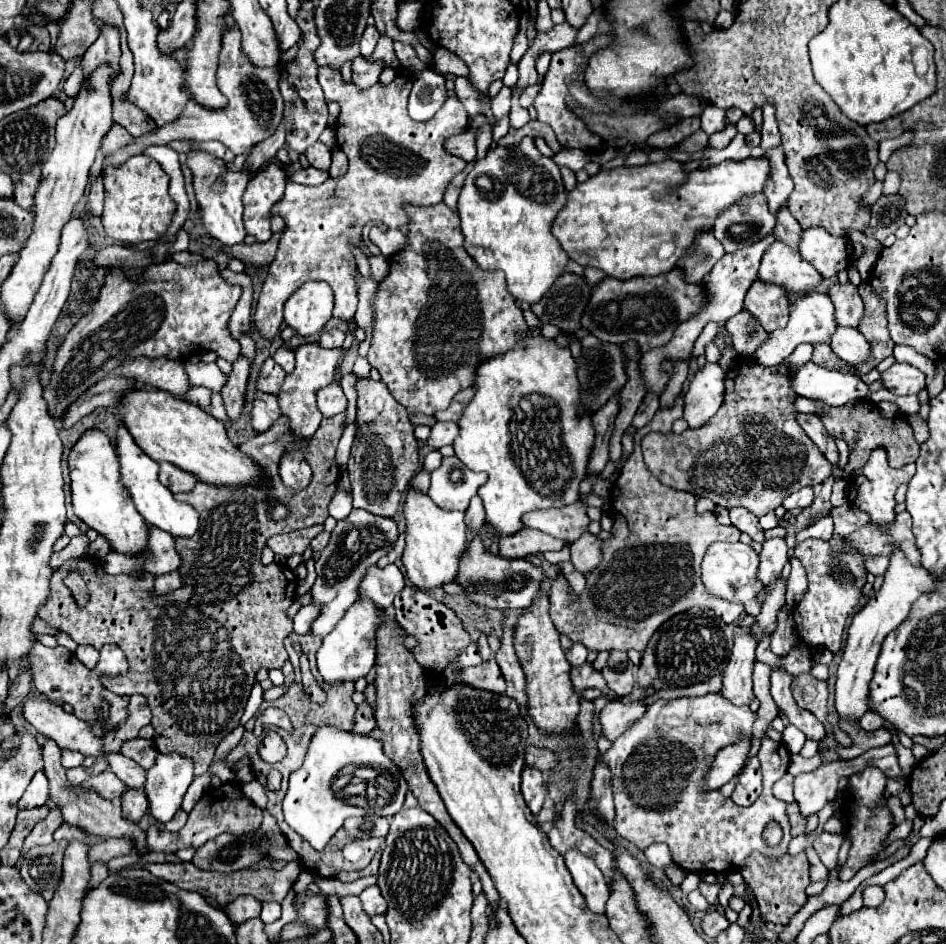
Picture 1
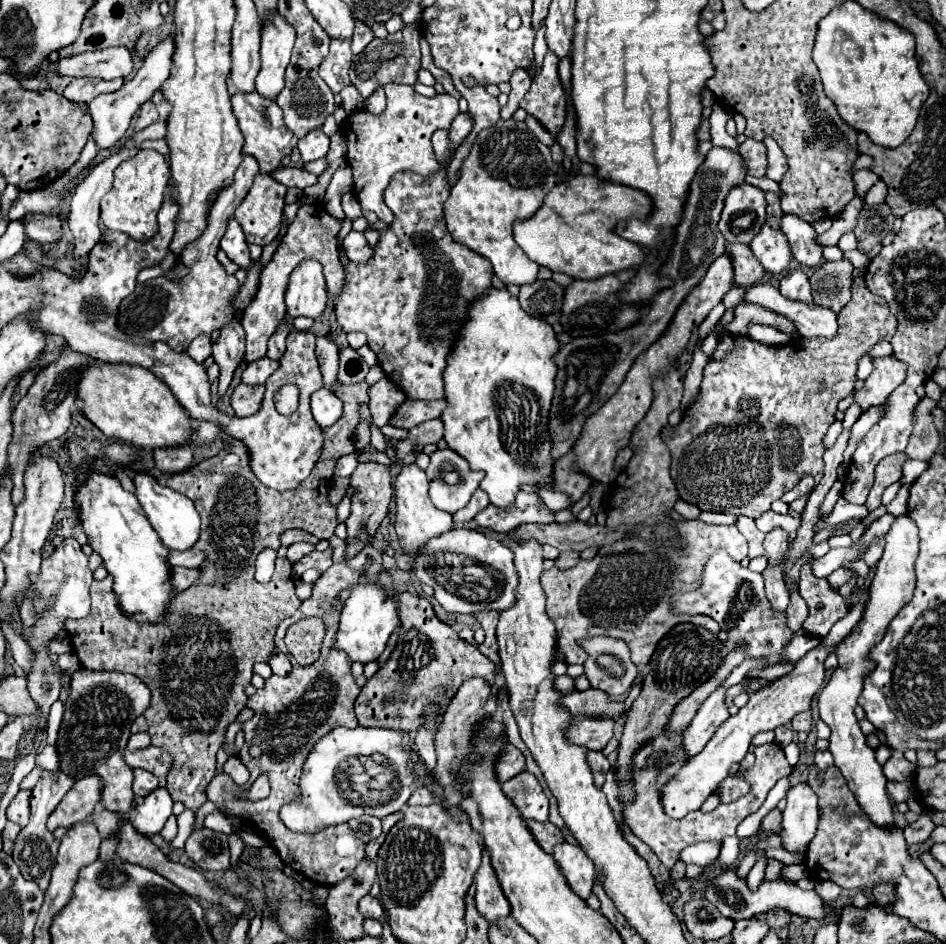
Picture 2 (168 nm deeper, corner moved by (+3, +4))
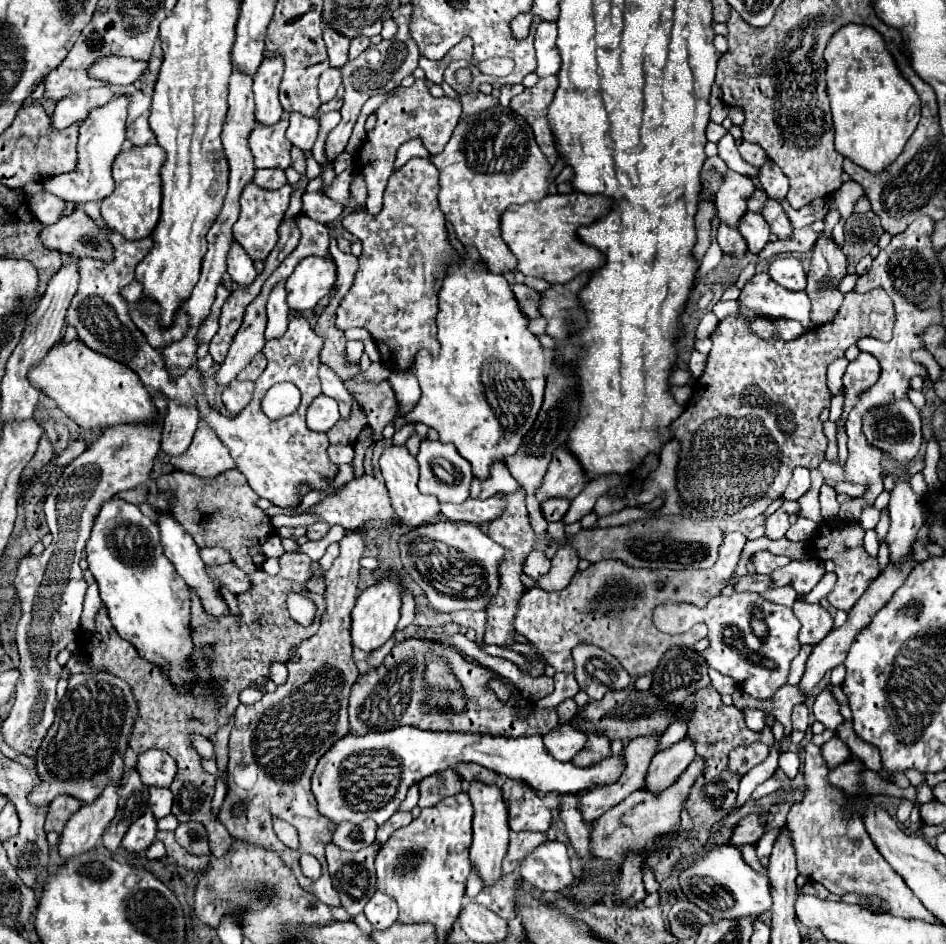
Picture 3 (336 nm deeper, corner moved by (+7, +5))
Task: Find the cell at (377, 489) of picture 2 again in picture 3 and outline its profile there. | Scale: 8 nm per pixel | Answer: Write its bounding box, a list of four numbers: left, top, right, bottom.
[220,532,364,906]

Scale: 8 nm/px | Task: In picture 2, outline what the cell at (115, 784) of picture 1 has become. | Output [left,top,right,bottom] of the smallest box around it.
[46,775,104,831]

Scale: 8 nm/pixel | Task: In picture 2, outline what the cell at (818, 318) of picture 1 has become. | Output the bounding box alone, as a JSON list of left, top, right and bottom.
[780,269,812,303]

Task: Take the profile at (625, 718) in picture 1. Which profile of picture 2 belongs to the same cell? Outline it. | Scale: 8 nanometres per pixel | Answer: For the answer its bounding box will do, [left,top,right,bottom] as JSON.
[566,717,614,751]

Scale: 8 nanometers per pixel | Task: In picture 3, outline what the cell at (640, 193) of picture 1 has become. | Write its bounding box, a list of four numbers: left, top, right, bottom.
[500,192,610,284]

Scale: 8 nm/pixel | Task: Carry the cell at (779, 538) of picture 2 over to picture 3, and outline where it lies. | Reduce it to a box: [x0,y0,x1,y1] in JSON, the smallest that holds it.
[766,508,790,540]

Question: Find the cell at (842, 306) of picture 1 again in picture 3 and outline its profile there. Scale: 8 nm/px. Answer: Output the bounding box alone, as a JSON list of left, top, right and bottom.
[806,232,846,326]

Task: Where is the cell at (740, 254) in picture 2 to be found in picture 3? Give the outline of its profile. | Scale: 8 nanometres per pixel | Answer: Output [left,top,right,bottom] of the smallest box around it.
[718,222,746,258]

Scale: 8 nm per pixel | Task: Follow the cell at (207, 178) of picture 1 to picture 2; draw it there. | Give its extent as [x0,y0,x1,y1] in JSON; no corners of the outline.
[220,217,250,269]

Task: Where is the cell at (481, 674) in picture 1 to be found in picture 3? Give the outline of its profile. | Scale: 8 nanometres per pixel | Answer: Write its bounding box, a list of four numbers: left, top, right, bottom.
[418,768,462,808]

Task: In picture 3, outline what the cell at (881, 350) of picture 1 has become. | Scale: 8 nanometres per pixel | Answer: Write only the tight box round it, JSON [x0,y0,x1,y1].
[670,288,894,520]

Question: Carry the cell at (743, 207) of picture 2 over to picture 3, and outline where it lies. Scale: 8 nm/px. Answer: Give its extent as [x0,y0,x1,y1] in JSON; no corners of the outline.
[716,170,756,228]

